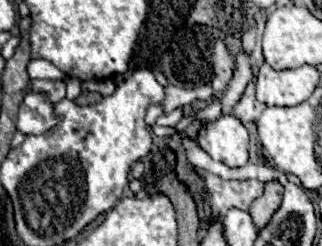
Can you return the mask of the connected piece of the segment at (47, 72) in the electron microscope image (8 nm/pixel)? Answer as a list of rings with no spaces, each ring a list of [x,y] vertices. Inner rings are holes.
[[[32,59],[28,65],[30,79],[50,79],[50,81],[66,81],[66,75],[56,69],[50,61],[44,59]]]

